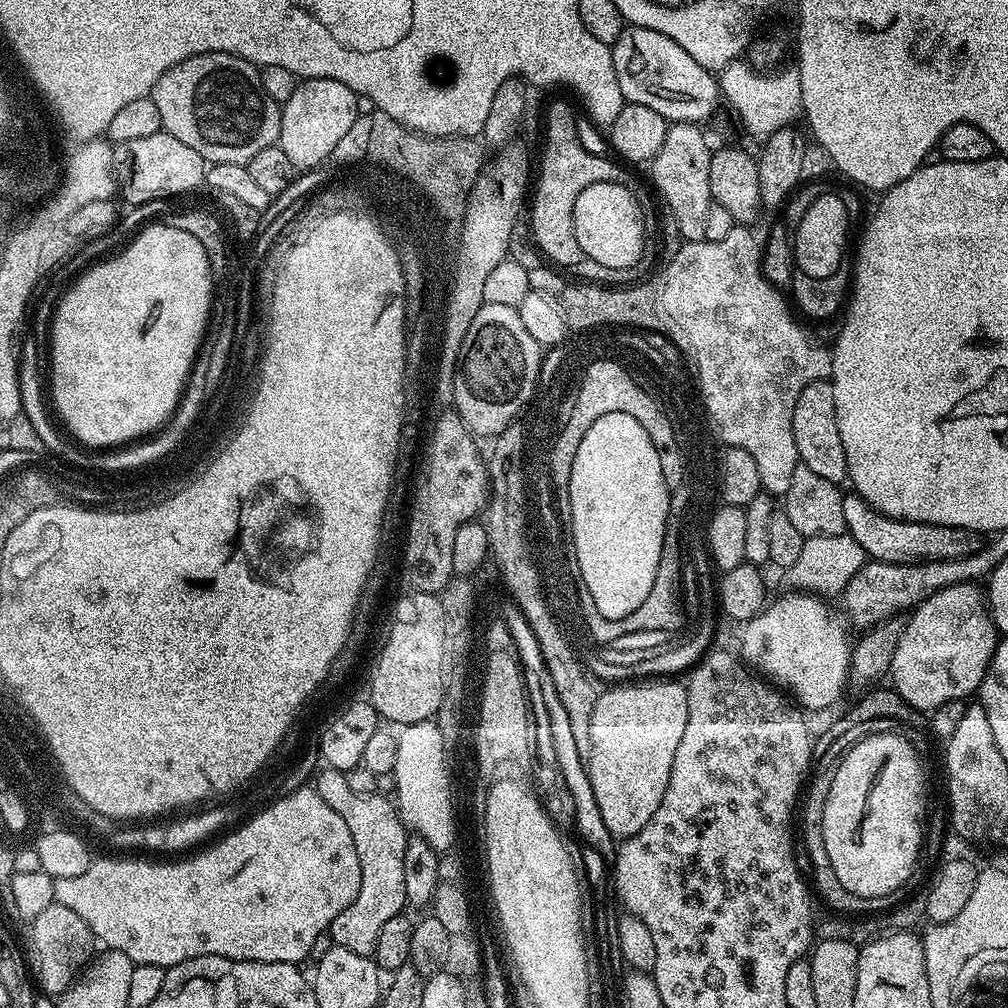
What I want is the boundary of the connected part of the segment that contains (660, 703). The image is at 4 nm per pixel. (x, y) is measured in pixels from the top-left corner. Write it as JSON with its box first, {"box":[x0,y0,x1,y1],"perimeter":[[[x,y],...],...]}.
{"box":[586,682,688,841],"perimeter":[[[652,682],[649,688],[643,688],[640,684],[632,684],[629,688],[612,688],[609,692],[601,691],[596,698],[594,706],[594,718],[590,721],[590,734],[586,738],[586,744],[589,744],[588,752],[586,751],[586,765],[590,784],[594,790],[594,796],[598,802],[598,809],[601,810],[602,819],[606,822],[606,828],[617,841],[629,840],[634,834],[638,834],[638,830],[642,830],[642,826],[646,826],[646,822],[650,822],[650,818],[654,818],[654,810],[658,810],[658,806],[662,802],[662,794],[666,794],[666,786],[670,782],[670,766],[674,766],[674,750],[678,750],[678,742],[682,742],[682,730],[686,730],[686,714],[688,713],[688,689],[683,683],[680,684],[656,684],[660,682]]]}

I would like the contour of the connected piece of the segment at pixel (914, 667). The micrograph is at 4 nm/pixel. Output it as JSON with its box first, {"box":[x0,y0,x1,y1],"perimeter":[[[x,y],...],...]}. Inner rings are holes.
{"box":[891,582,998,714],"perimeter":[[[965,582],[943,588],[911,609],[894,662],[891,687],[911,708],[925,714],[951,700],[964,700],[975,693],[984,680],[998,643],[996,626],[975,583]]]}

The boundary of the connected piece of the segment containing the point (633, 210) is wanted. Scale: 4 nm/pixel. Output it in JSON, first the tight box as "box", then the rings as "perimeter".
{"box":[574,182,645,268],"perimeter":[[[594,182],[574,202],[574,238],[578,238],[581,253],[589,260],[611,268],[633,267],[643,254],[645,215],[637,193],[629,185]]]}

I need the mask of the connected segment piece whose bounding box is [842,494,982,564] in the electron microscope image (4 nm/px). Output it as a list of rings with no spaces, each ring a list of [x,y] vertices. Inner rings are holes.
[[[855,494],[845,495],[842,514],[846,514],[847,535],[852,536],[858,546],[862,546],[865,557],[882,563],[918,564],[922,560],[961,560],[977,552],[982,543],[977,533],[958,526],[926,524],[923,520],[887,516]]]

